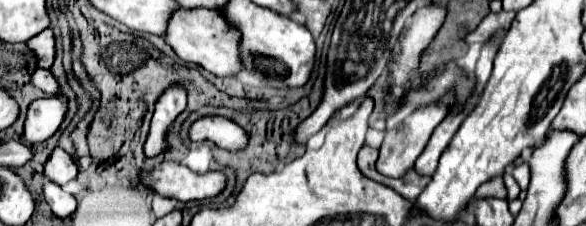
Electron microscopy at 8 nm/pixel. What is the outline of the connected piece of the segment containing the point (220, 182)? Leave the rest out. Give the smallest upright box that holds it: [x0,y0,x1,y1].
[139,161,225,201]

